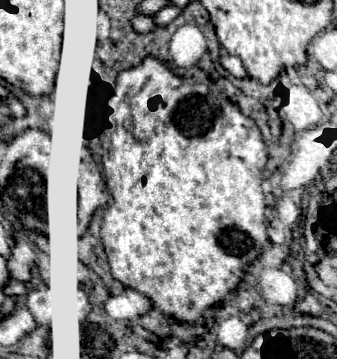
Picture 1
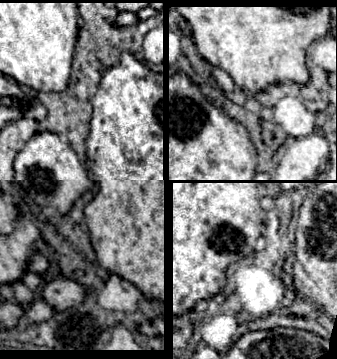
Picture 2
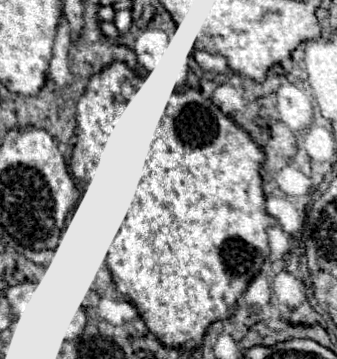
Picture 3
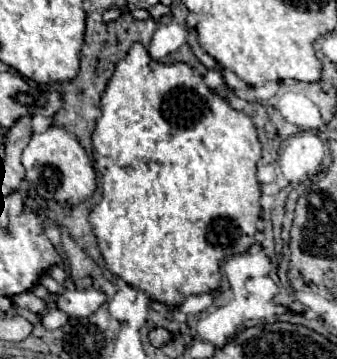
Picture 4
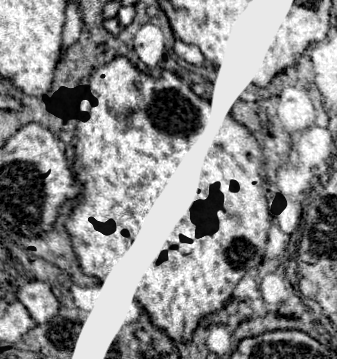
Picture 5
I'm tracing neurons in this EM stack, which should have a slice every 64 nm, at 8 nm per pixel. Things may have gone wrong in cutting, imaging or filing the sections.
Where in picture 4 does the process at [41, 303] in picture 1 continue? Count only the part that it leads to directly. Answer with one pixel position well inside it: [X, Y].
[76, 303]

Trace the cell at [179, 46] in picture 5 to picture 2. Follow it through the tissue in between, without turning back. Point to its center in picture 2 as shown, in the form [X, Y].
[223, 79]

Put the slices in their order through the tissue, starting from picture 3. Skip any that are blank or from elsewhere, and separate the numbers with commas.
3, 5, 1, 2, 4

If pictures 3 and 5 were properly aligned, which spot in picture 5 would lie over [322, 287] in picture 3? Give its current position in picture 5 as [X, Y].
[308, 281]

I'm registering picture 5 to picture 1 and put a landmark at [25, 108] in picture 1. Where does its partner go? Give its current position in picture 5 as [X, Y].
[31, 103]

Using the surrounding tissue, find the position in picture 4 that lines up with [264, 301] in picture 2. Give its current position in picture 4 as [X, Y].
[260, 298]

